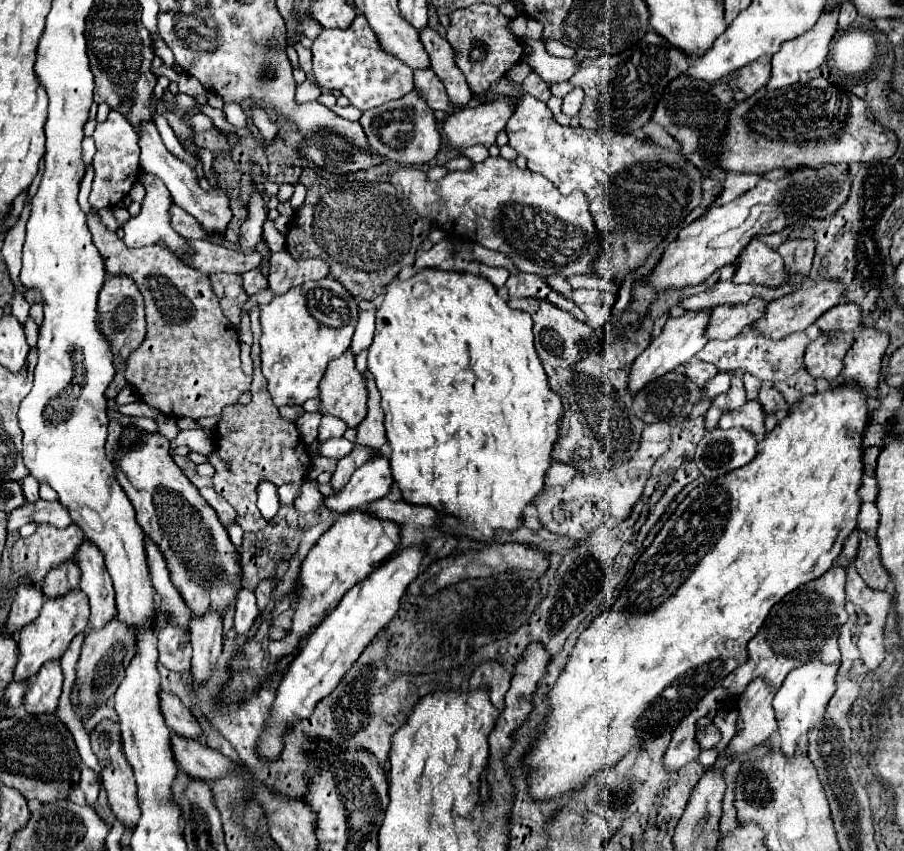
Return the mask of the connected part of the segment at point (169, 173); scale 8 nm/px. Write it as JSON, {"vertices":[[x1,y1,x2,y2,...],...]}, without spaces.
{"vertices":[[145,121,141,123,139,127,139,147,141,147,141,167,143,171,147,173,153,173,157,175,159,179,163,179,165,187,169,189,171,193,171,199,177,207,181,207,183,211,187,211,189,215,193,215,197,219,197,223,213,237,223,237,225,235,225,229,231,221,231,209,229,209,229,199,225,195,223,189,217,189,217,191,203,191,199,185,197,185,197,173,191,165,183,163,181,159,173,157,165,145,161,143,161,137,155,129,155,125,151,121]]}

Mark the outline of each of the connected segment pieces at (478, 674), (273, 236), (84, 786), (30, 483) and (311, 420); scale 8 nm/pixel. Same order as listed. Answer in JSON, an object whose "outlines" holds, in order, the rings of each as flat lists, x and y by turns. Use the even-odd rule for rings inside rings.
{"outlines":[[[485,661,471,675,469,691,477,691,481,687,487,687,491,703,499,711,503,711,503,707,505,707,505,693,509,689,509,681,511,681,511,673,501,663]],[[272,220,265,222,265,241,272,253,285,249,286,238,278,232]],[[83,769,81,771,81,779,79,779,79,789,85,793,85,801,89,805,95,803,97,793,99,793,99,779,91,769]],[[27,477,23,481,23,493,25,493,27,503,35,503,39,499,39,483,33,477]],[[303,413,303,415,295,421,295,425,297,425,297,429,299,429,299,435,301,435,301,439,303,439,307,445,317,439,319,419,321,419,321,415,317,415,317,413]]]}

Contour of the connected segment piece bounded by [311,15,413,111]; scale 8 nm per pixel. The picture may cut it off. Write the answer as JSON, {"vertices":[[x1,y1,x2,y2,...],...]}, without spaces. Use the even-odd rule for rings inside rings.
{"vertices":[[363,15,355,17,349,31,323,31,313,43,311,51,315,83,329,91,341,91,351,105,361,111,401,99,413,89,413,71,381,51,377,37,373,31,369,31]]}

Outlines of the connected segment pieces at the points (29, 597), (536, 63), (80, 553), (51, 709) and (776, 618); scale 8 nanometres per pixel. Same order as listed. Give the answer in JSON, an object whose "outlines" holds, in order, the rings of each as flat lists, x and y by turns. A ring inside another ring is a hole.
{"outlines":[[[25,583,25,587,19,587,13,603,11,603,11,611,5,623,5,633,7,635,17,635,23,627,27,627,29,623,33,623,33,619,37,619,41,605,45,599,41,599,41,591,37,587,29,587]],[[523,39,523,47,525,47,523,59,539,73,539,77,543,77,547,85,567,81,577,69,573,59,559,59,549,55,543,41,539,39]],[[85,539,75,553,75,559,81,569,81,591,87,595,89,607,91,607,89,623,93,629,101,629,117,613,115,591,113,591,111,577,105,569,103,557,97,555,97,557,89,559,89,551,99,551,99,549],[89,561,91,561,91,565,89,565]],[[59,661,49,663,49,667,43,667,27,685,27,693,23,697,25,711,29,715,55,713,61,687,63,687,63,671,59,667]],[[831,567,825,575,815,581,797,587,789,595,785,595,767,615,765,623,757,631,757,635,747,643,747,661,733,669,725,679,723,687,739,697,747,683,755,677,765,677,771,687,781,687,785,675,809,663,809,659,821,659,825,663,839,661,839,647,837,637,841,625,847,621,845,611,845,579,847,571,841,567]]]}

